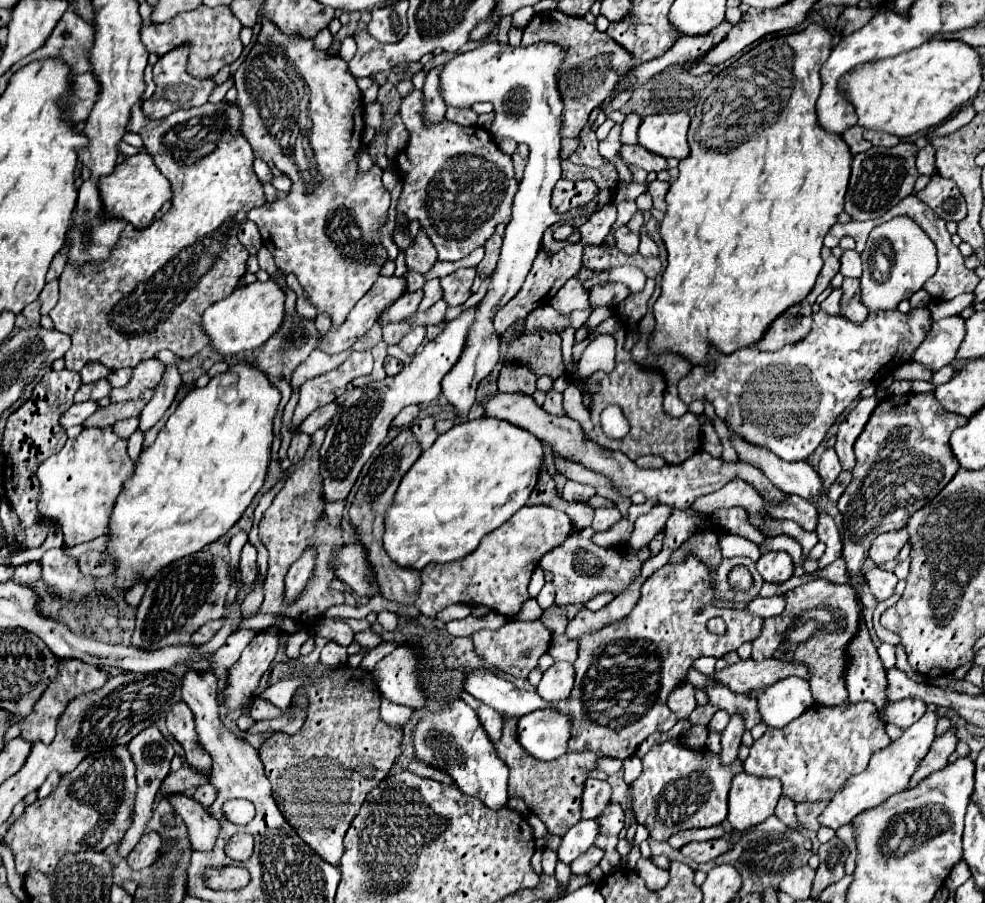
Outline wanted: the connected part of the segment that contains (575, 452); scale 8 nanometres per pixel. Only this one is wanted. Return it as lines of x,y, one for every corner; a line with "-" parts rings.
498,392
496,396
490,396
486,400
486,416
492,418
500,418
506,422
512,422
514,426
520,426
528,432
532,432
536,438
544,440
546,444
550,444
554,450
558,450
566,460
578,462
602,476
608,476
614,486
620,490
622,496
632,496
634,492
642,492
648,498
656,498
660,504
666,504
670,508
676,510
686,510
698,496
710,494
720,490
724,484
728,484
730,480
744,480
750,486
754,486
754,490
766,498
770,504
782,504
788,494
784,494
778,488
770,488
768,478
760,472
760,468
756,468
750,462
724,462
720,458
710,456
708,452
696,452
692,458
688,458
686,462
678,464
678,466
662,466
658,470
640,470
626,454
620,452
610,452
606,448
600,448
594,442
584,440
584,432
580,428
580,424
572,418
566,416
552,416
548,412
544,412
532,396
524,396
524,394
502,394

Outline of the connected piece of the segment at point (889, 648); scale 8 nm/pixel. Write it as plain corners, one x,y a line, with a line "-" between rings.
882,644
882,646
878,648
878,654
880,654
886,670
888,670
888,668
894,668
894,664
896,664
896,652
894,652
894,646
892,646
892,644

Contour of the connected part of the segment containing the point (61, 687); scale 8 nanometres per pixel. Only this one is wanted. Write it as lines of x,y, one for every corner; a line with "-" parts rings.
62,660
60,662
60,676
56,676
56,680
52,680
52,684
44,690
44,694
40,696
40,700
36,702
36,706
32,708
32,712
22,720
20,724
20,738
28,740
30,744
34,744
36,740
50,744
56,736
56,724
64,712
64,708
68,708
68,704
80,696
80,694
88,694
88,692
96,692
100,686
104,686
108,680
106,672
102,668
84,664
80,660

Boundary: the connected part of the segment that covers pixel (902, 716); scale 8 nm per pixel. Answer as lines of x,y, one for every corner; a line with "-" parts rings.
908,698
908,700
900,700
900,702
888,702
884,712
880,714
880,720
884,720
886,724
892,722
892,724
896,724
900,728
908,728
918,718
922,718
924,712
926,712
924,700

